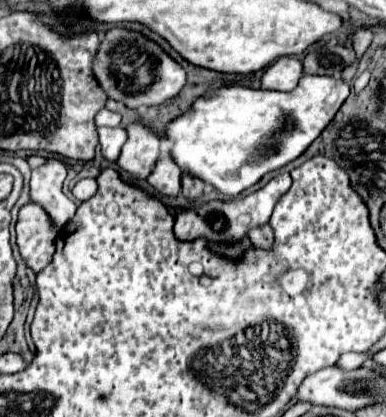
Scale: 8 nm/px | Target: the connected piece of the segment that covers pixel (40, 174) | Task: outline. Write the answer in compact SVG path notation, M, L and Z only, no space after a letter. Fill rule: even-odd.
M48 159L46 165L32 171L30 195L32 201L42 205L58 227L64 227L78 207L62 193L62 183L67 176L67 165L58 159Z

